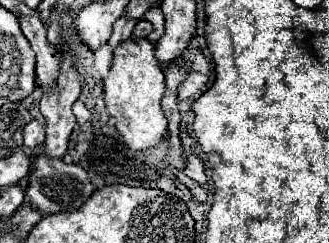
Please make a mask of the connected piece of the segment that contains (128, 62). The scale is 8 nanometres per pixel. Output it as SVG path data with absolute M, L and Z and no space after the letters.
M131 37L129 41L123 41L115 49L109 77L105 79L105 105L107 105L107 111L111 113L111 117L115 117L115 121L117 121L115 127L131 151L145 151L145 149L157 147L163 141L163 137L167 133L167 119L165 119L163 109L161 109L163 93L165 93L165 77L163 77L159 61L155 57L155 47L147 39L135 41Z

